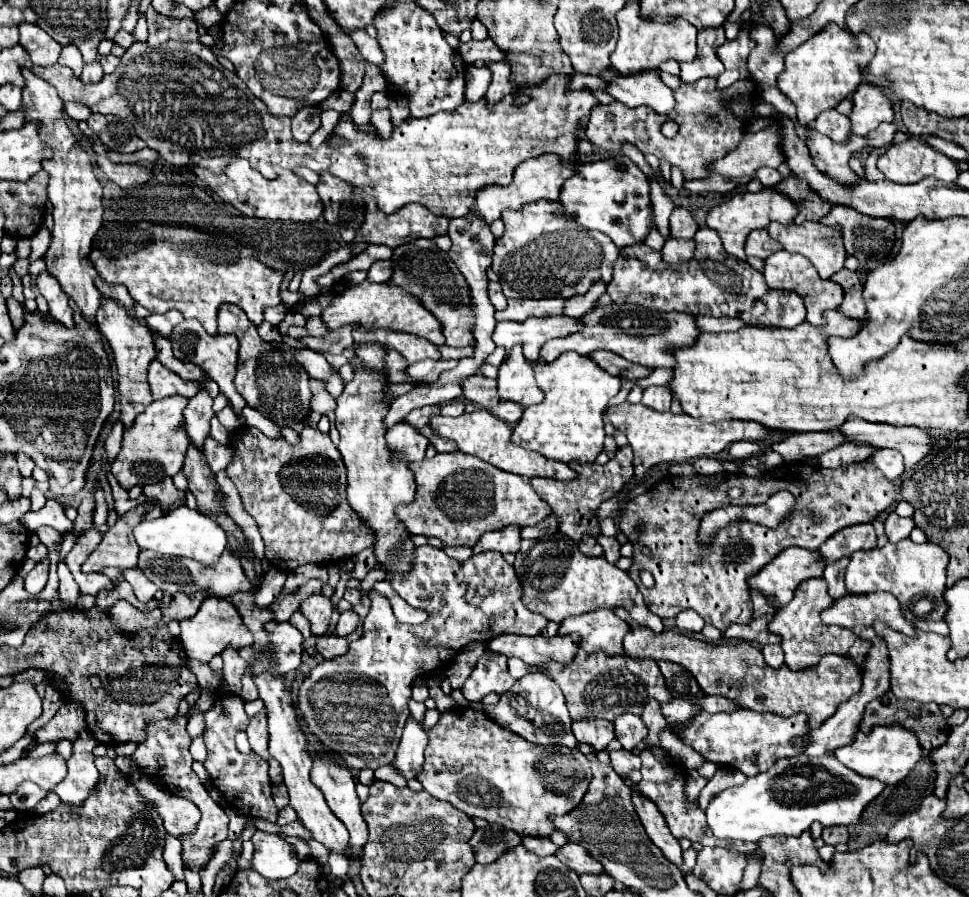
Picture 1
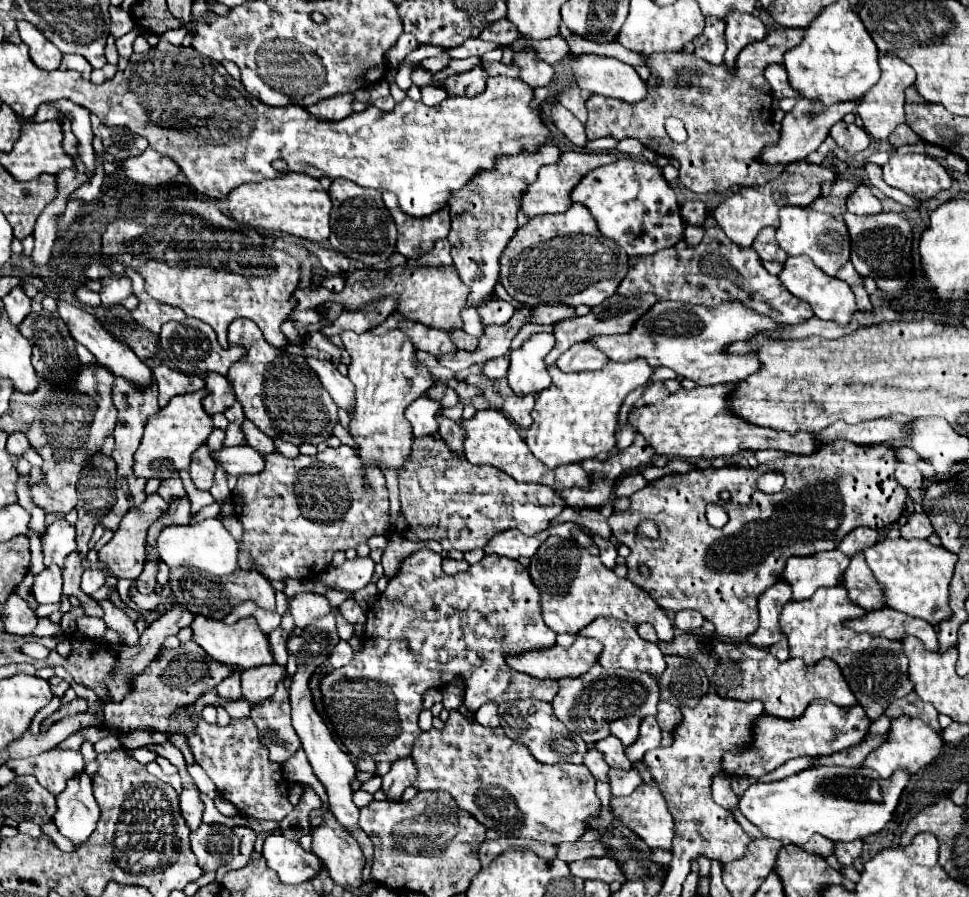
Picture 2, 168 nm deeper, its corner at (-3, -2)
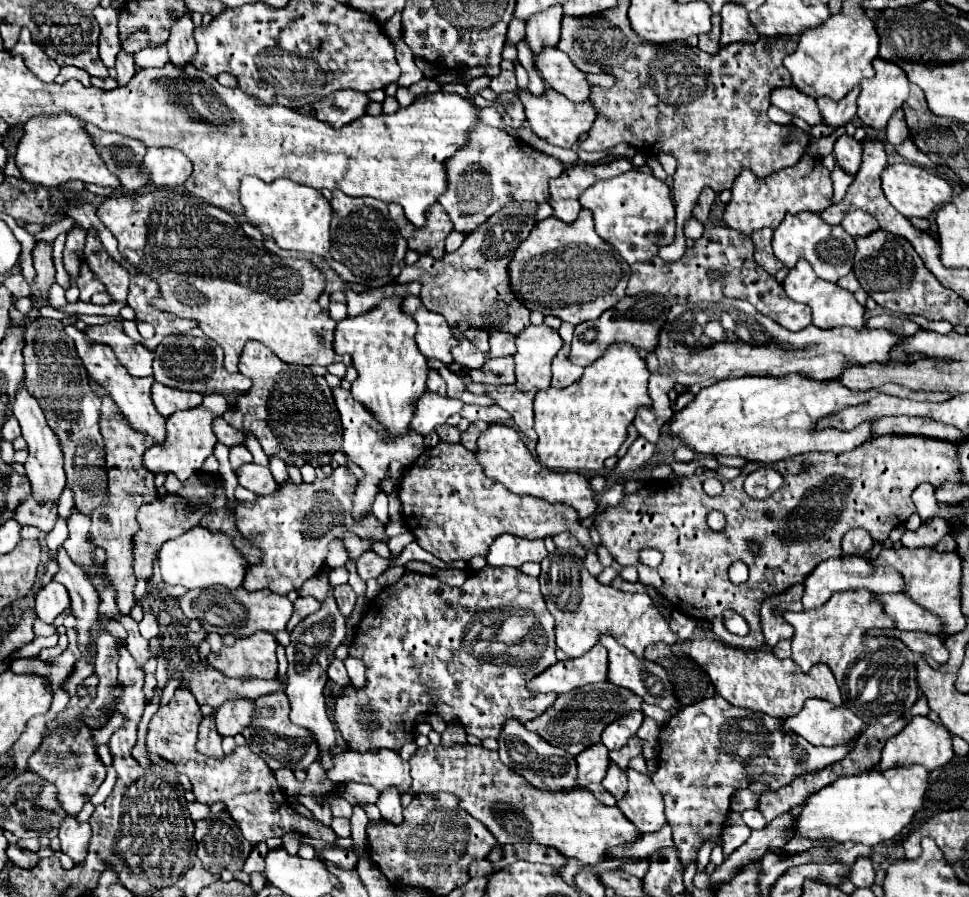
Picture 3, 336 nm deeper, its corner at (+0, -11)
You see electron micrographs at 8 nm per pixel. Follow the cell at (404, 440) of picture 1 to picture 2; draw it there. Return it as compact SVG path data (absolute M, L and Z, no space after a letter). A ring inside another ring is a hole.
M421 396L405 410L405 418L411 422L413 434L417 438L427 436L439 428L437 420L435 420L439 414L439 408L441 408L439 400L433 400L429 396Z

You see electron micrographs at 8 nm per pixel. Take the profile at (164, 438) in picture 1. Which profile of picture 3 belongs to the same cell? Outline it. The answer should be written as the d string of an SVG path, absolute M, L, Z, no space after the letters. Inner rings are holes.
M206 393L202 403L198 407L192 409L184 409L184 411L176 411L174 415L170 415L166 419L166 439L164 443L156 443L152 447L146 449L144 453L144 467L158 475L170 475L174 473L180 481L186 481L188 477L192 477L194 473L198 473L202 469L202 463L208 455L212 455L214 445L216 445L216 435L212 431L212 419L216 415L222 415L228 409L228 401L224 399L224 395L220 393Z

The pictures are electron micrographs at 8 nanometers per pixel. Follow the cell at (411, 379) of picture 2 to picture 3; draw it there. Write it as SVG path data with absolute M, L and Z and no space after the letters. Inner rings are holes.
M396 297L384 299L376 309L364 315L352 319L346 317L334 331L334 351L338 355L350 355L352 365L358 371L350 393L382 425L386 431L382 437L384 443L394 443L398 437L408 433L414 403L426 393L426 379L430 371L414 341L416 323L400 311L400 303L402 301Z

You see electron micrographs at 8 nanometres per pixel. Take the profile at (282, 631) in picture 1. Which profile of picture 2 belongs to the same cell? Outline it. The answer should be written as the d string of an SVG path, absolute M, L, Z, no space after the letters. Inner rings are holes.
M277 664L271 666L257 666L251 670L241 672L241 690L243 690L243 700L247 700L251 706L257 702L263 702L275 692L277 682L283 678L285 670Z

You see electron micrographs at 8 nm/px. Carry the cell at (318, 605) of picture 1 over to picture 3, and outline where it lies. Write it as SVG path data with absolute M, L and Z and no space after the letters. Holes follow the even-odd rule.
M298 597L298 599L294 601L294 613L292 613L286 629L292 631L302 619L306 619L306 617L312 615L312 613L316 613L318 609L320 609L320 603L318 603L316 599L312 599L312 597Z

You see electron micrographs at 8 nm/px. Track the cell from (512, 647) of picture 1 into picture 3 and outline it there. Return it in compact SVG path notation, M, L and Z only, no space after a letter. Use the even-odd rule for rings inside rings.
M594 645L582 657L566 659L550 665L544 673L532 677L526 685L536 693L568 693L586 683L598 683L606 679L606 651L600 645Z

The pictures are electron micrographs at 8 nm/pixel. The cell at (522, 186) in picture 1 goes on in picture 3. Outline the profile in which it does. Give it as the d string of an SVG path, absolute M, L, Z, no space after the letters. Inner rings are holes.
M614 159L610 163L600 163L600 165L584 165L584 163L568 165L560 177L550 179L548 203L554 211L554 217L562 219L564 223L572 223L580 211L578 197L586 187L590 187L600 179L626 173L630 169L632 163L628 159Z

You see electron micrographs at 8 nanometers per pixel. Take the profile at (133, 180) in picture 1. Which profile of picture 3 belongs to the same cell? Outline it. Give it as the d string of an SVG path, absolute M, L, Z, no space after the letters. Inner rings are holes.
M152 147L142 159L140 171L146 173L150 183L156 187L176 187L190 177L192 163L180 151L170 147Z

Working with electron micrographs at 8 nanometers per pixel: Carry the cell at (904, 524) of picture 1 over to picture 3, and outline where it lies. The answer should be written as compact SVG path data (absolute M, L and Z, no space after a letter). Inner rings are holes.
M932 517L920 525L916 531L904 531L902 545L908 549L916 547L936 547L936 543L948 533L948 523L942 517Z

